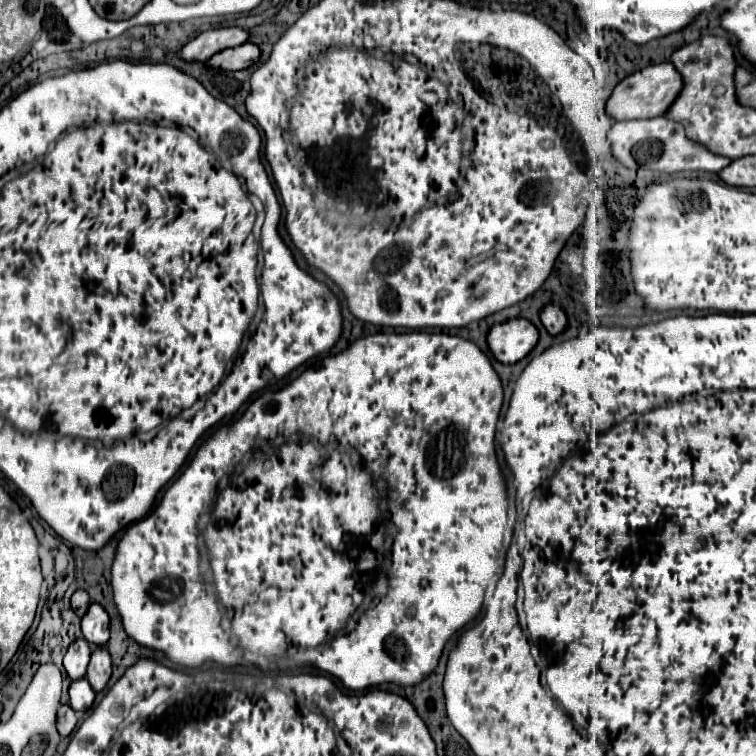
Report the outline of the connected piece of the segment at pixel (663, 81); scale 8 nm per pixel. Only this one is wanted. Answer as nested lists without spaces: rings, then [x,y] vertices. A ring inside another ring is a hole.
[[[660,63],[660,65],[652,65],[652,67],[644,67],[642,71],[636,71],[632,75],[628,75],[626,79],[622,79],[612,97],[608,99],[606,111],[614,121],[620,119],[646,119],[646,117],[660,117],[664,115],[670,105],[676,101],[676,97],[680,95],[684,87],[682,75],[676,71],[676,67],[672,63]]]

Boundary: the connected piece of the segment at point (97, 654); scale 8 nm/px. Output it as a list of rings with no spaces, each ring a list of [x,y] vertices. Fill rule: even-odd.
[[[96,647],[94,653],[92,653],[92,659],[90,659],[90,665],[88,665],[86,679],[92,685],[92,689],[98,693],[108,685],[110,675],[112,675],[110,655],[108,655],[108,651],[104,647]]]

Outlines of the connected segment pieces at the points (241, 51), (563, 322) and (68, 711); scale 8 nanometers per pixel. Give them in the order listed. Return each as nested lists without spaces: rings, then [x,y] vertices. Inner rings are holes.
[[[242,43],[232,49],[224,49],[216,55],[212,55],[206,61],[208,69],[222,69],[222,71],[240,71],[250,65],[254,65],[260,57],[260,49],[252,43]]]
[[[558,305],[544,307],[542,313],[540,313],[540,319],[542,319],[542,323],[544,323],[544,327],[550,335],[560,335],[568,325],[568,319]]]
[[[62,705],[58,711],[58,733],[62,737],[70,737],[76,727],[76,713],[70,705]]]

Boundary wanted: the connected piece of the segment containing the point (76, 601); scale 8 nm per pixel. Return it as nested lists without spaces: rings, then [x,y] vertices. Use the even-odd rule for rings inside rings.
[[[76,591],[72,595],[72,609],[78,617],[84,617],[84,613],[88,611],[88,605],[90,605],[90,599],[88,599],[86,591]]]

